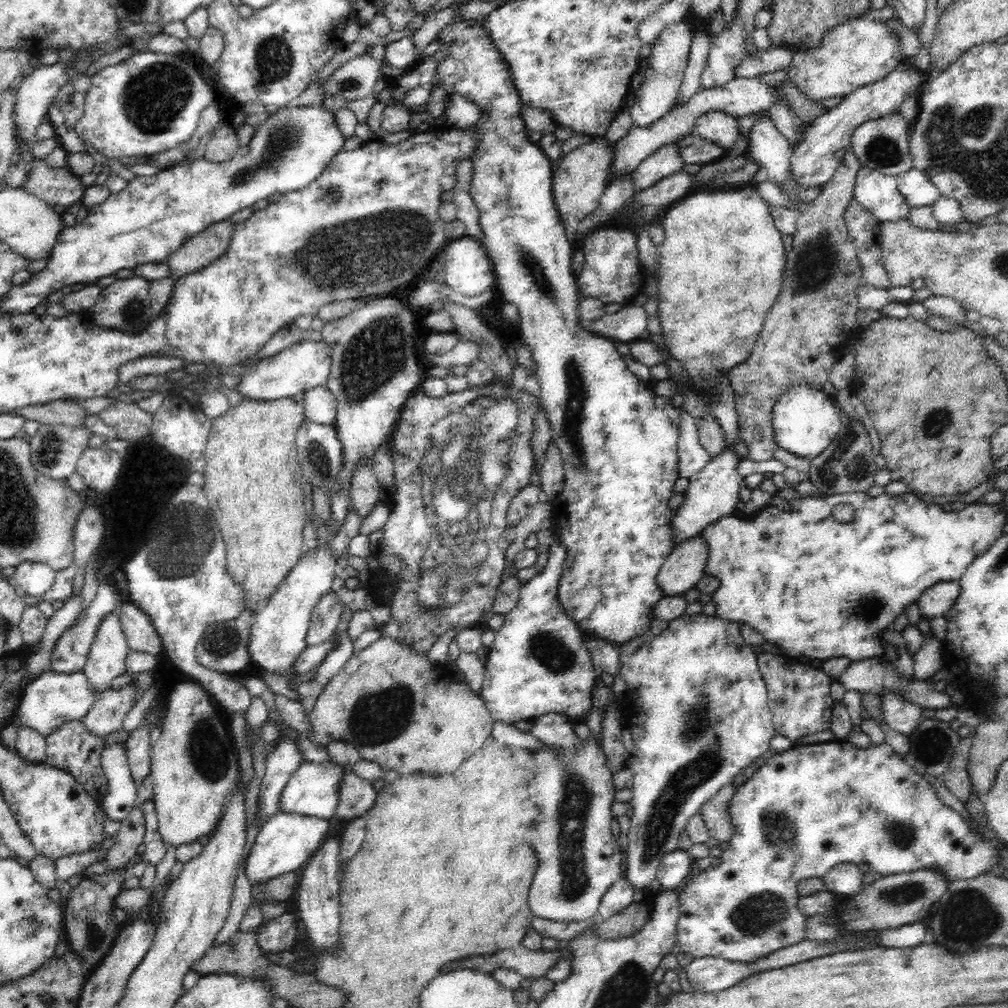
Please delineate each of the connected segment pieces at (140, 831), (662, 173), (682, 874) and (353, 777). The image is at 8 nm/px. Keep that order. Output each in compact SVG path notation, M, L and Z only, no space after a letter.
M135 807L128 817L121 821L121 828L116 835L115 844L110 848L105 860L96 861L84 868L81 875L102 875L107 871L116 871L126 867L132 857L138 855L138 846L143 844L146 833L144 811Z
M678 141L665 144L648 156L646 160L642 160L632 171L634 192L654 186L655 182L682 170L683 166L684 162L682 162L680 151L678 151Z
M674 850L661 858L657 879L662 891L678 889L688 878L694 866L694 858L686 851Z
M348 770L339 784L336 818L348 820L365 816L374 806L376 797L377 791L374 789L373 781L364 780L354 771Z

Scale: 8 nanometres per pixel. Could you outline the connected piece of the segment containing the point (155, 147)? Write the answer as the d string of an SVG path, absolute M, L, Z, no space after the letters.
M141 50L139 53L132 54L128 59L121 61L118 64L104 67L92 77L91 86L85 93L84 114L78 119L73 130L78 134L78 137L80 137L84 145L90 144L92 148L95 148L93 153L87 150L86 152L93 154L104 161L110 158L132 158L132 156L144 156L147 158L153 154L176 148L180 142L186 142L192 137L199 124L200 112L203 112L204 108L210 106L210 104L214 102L214 96L216 96L216 94L214 94L214 87L210 88L210 86L204 82L204 78L202 78L190 64L186 64L184 60L180 60L178 56L172 56L172 54L168 53L158 54L157 52Z

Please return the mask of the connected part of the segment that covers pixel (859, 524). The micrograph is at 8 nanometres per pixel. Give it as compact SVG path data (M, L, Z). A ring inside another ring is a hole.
M864 491L851 493L838 493L826 495L825 497L812 497L810 495L800 495L796 492L796 500L788 500L791 505L789 511L784 511L772 505L758 509L750 516L741 512L735 512L718 518L714 524L706 526L699 534L708 543L708 562L704 568L704 574L715 576L720 580L718 589L712 594L712 604L717 605L716 615L722 619L732 622L743 622L748 628L762 633L764 640L770 642L782 650L786 656L805 660L823 660L847 656L851 662L864 659L885 659L883 644L887 644L882 639L880 633L886 630L894 622L894 619L904 614L906 607L916 603L920 595L934 584L944 581L957 581L962 578L964 571L978 558L984 554L999 536L1004 533L1006 524L1006 511L1001 504L983 504L973 502L962 510L944 511L941 505L928 504L920 499L920 495L912 492L904 494L886 494L880 496L866 496ZM836 504L850 504L854 508L853 519L846 523L840 523L832 517L832 508Z

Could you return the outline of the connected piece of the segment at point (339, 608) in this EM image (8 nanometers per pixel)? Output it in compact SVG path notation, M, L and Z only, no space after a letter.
M330 590L314 606L309 627L305 636L307 646L324 642L337 629L339 618L344 612L345 604Z

